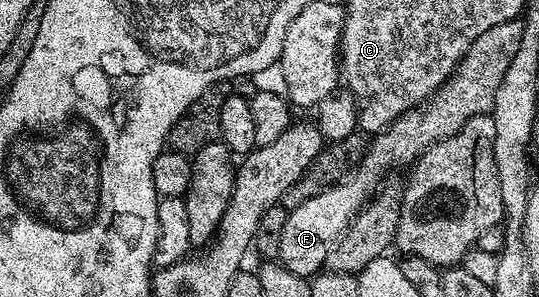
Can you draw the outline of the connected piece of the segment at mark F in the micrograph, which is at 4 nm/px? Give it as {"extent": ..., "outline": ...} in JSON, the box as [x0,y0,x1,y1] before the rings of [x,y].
{"extent":[278,21,521,279],"outline":[[[521,21],[505,22],[488,28],[488,32],[482,33],[472,43],[472,48],[468,48],[460,64],[450,73],[449,80],[441,88],[421,106],[399,116],[387,130],[373,135],[359,166],[355,166],[341,182],[312,196],[312,200],[304,200],[300,208],[289,211],[284,232],[280,236],[278,258],[281,265],[287,266],[292,273],[304,279],[317,275],[325,267],[326,258],[342,239],[344,231],[383,185],[382,177],[385,174],[413,167],[429,146],[452,136],[472,116],[491,113],[496,100],[496,88],[500,88],[500,80],[504,80],[504,72],[508,72],[512,56],[520,52],[521,39]]]}

